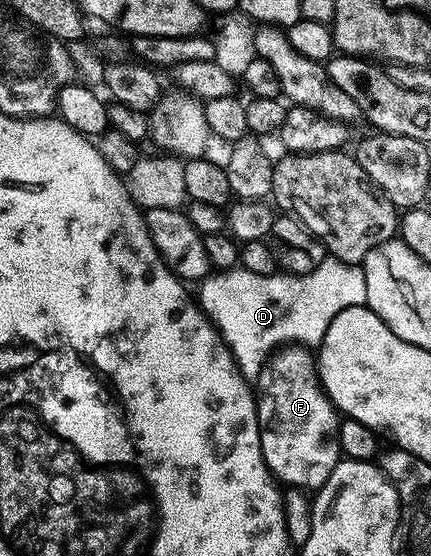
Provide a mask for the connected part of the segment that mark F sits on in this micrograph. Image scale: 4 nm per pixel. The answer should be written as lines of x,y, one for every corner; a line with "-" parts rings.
306,346
277,349
263,364
256,388
270,403
270,420
259,419
258,429
260,450
274,479
294,488
321,488
340,459
340,413
322,388
315,353

